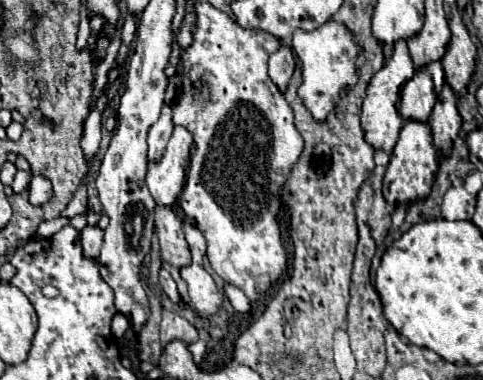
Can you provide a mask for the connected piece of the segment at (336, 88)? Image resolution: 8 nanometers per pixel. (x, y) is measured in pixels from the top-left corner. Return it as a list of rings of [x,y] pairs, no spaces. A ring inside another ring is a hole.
[[[328,20],[316,30],[296,30],[292,36],[292,48],[302,64],[302,84],[298,86],[298,96],[316,122],[326,122],[332,110],[338,106],[342,94],[354,88],[358,82],[356,58],[360,54],[360,46],[356,44],[354,34],[342,22]]]

